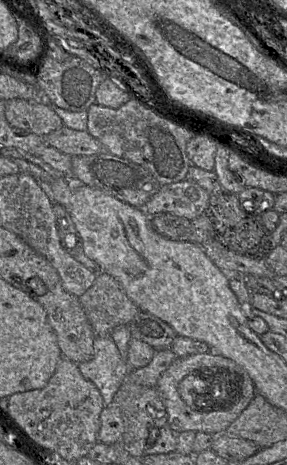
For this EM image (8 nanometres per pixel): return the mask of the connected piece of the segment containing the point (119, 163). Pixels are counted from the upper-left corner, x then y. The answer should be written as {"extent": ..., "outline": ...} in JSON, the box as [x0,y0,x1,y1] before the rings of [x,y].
{"extent":[71,151,162,208],"outline":[[[107,151],[93,155],[72,156],[71,164],[72,181],[99,189],[135,208],[143,208],[162,187],[144,167]]]}

